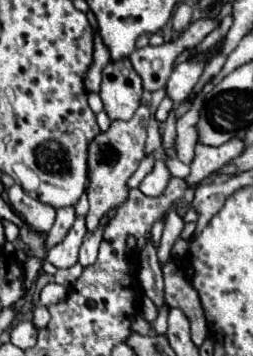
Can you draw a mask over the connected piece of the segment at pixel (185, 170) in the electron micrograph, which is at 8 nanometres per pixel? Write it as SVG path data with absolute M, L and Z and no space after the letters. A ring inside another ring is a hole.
M165 159L169 171L173 173L173 177L187 177L189 175L189 165L181 163L179 159Z

